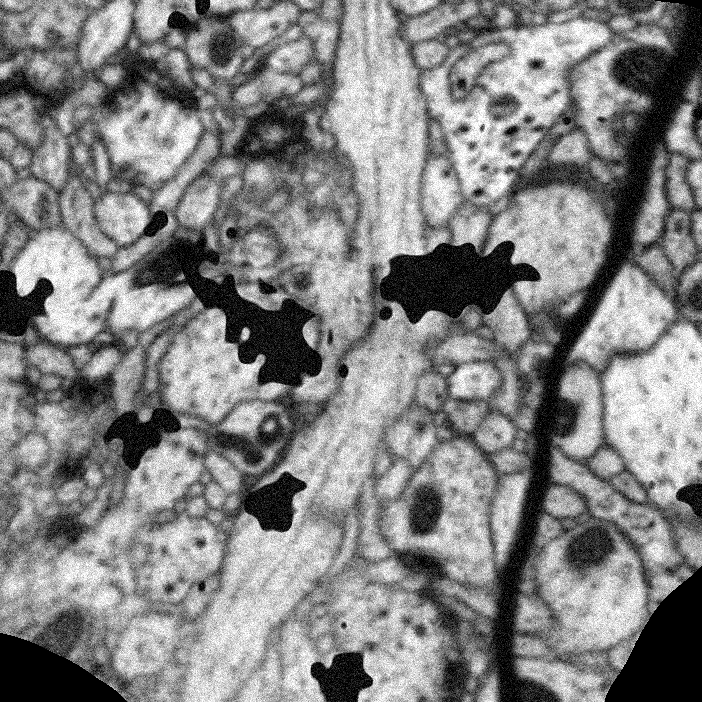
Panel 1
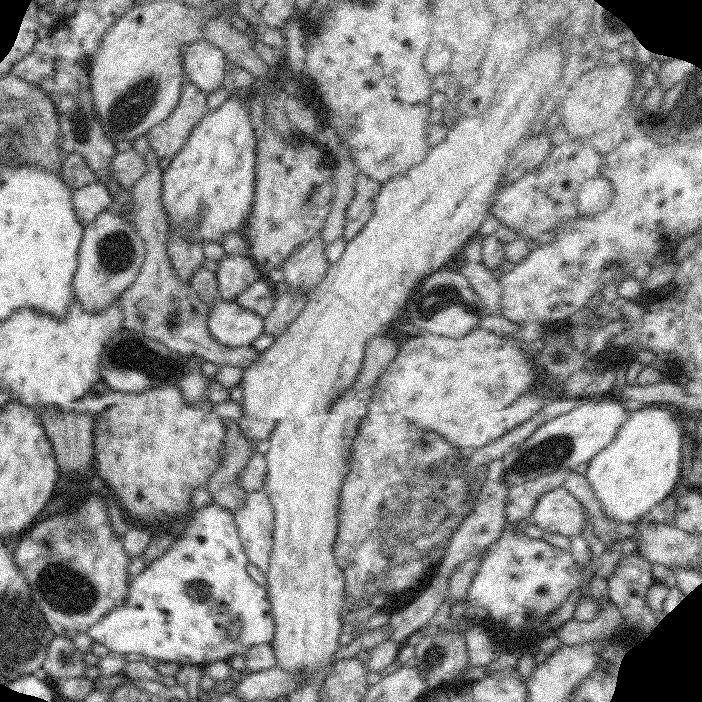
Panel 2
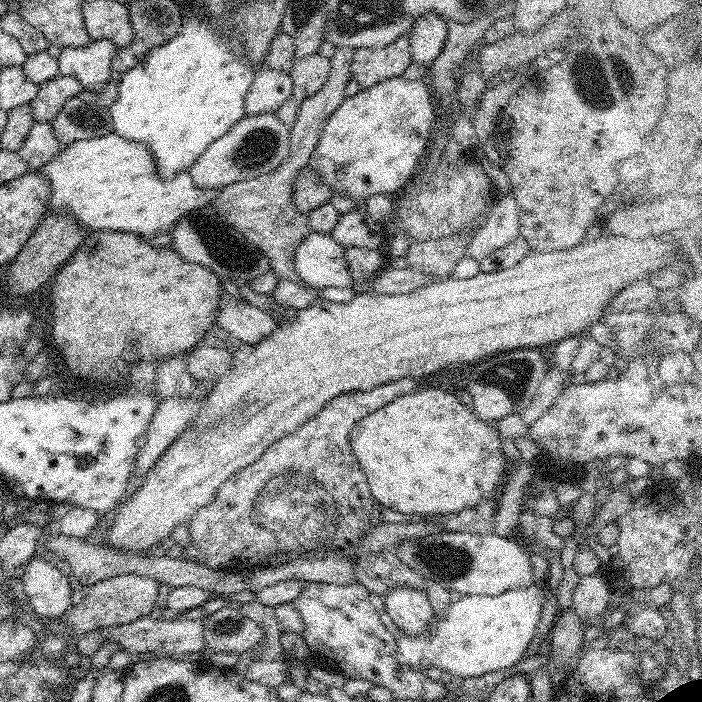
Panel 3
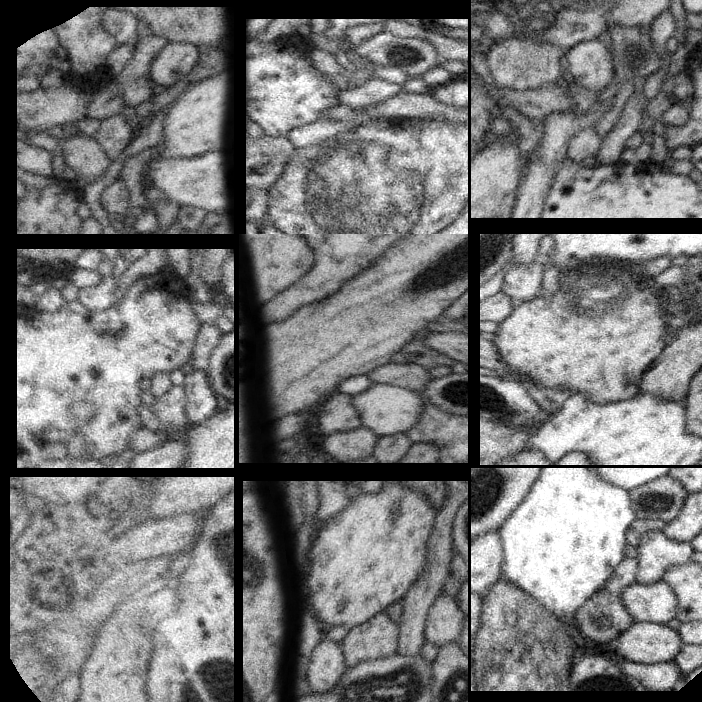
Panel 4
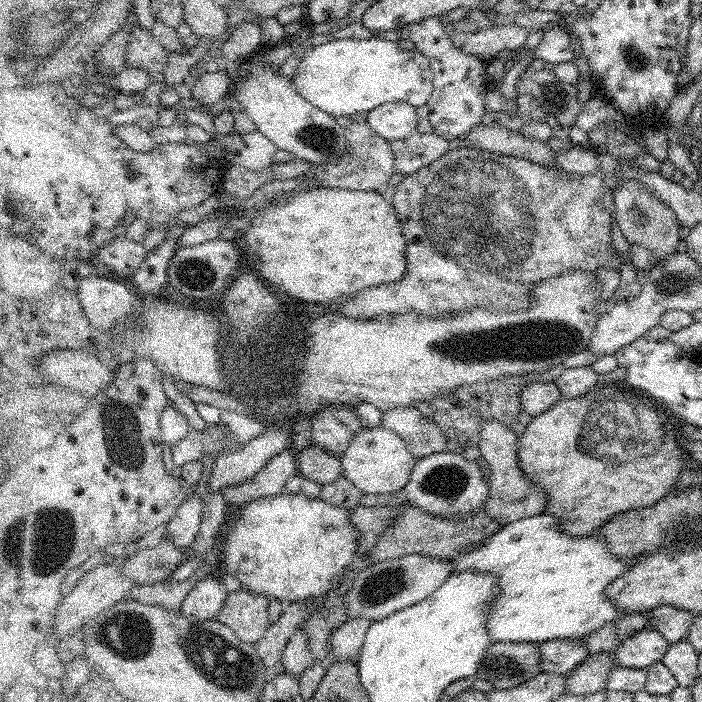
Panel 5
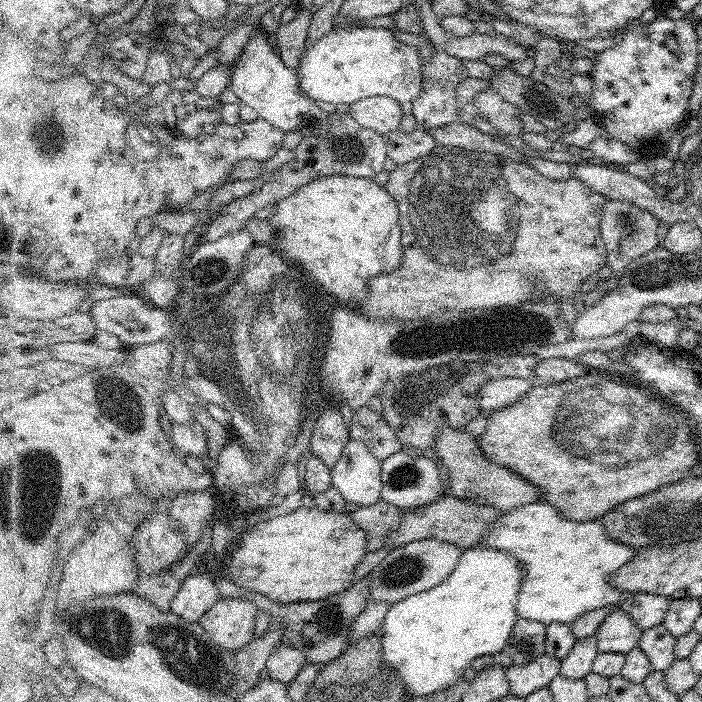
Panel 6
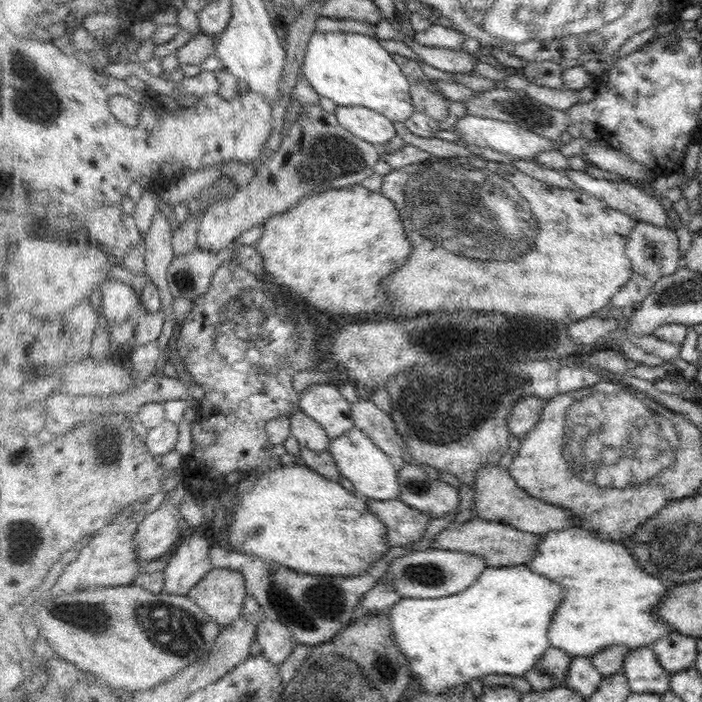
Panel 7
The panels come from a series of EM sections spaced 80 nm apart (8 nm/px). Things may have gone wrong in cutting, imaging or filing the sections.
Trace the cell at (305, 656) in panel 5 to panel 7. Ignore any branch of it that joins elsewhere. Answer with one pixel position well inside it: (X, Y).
(276, 640)

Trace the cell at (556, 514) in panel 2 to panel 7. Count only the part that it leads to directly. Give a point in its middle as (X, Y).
(374, 128)

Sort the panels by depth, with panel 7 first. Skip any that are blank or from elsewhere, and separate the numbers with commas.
7, 6, 5, 4, 3, 2, 1

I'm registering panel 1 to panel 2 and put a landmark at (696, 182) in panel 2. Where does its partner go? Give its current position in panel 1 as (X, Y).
(42, 581)

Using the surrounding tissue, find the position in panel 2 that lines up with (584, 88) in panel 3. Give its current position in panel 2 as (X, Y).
(349, 3)

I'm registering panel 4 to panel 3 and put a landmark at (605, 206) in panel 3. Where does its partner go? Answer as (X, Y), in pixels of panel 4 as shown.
(191, 556)

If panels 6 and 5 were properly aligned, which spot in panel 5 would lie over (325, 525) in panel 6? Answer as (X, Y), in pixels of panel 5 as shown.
(328, 515)

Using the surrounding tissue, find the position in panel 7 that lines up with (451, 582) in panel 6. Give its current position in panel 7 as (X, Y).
(467, 597)

